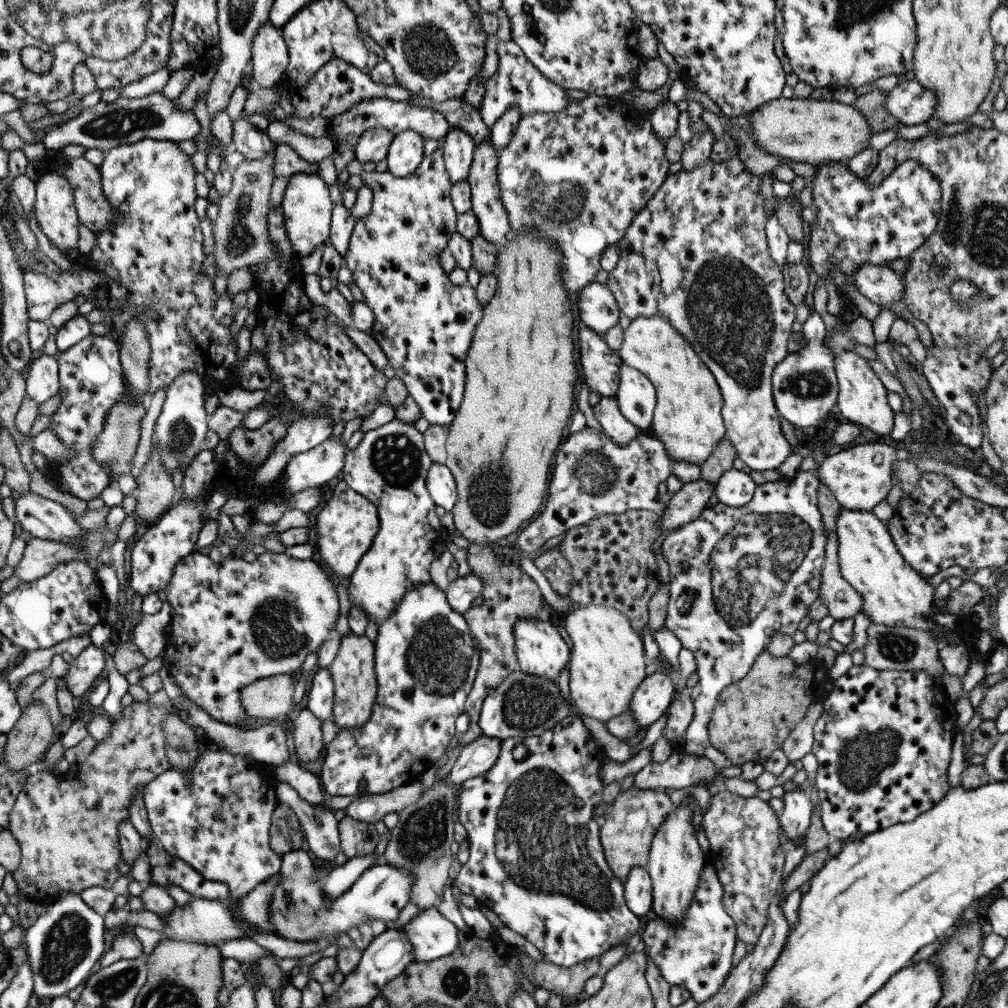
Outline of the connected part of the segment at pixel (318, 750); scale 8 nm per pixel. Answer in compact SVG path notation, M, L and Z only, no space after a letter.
M301 706L294 716L293 723L295 729L292 740L300 762L310 764L322 758L324 727L321 720L312 711Z

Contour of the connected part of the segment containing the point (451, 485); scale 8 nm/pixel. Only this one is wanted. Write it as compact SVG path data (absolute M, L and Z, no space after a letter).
M432 463L427 474L426 486L437 506L451 512L458 502L456 481L451 470L444 464Z

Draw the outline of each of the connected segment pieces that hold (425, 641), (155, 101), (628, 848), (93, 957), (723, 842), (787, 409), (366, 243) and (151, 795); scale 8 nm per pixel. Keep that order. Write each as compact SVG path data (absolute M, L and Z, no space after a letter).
M433 583L423 585L414 591L408 592L402 598L402 602L398 604L398 608L390 614L390 618L378 623L377 634L376 641L374 641L374 668L378 685L376 704L372 708L370 720L362 728L336 728L335 736L330 740L328 746L326 746L324 763L319 779L321 780L321 786L324 787L325 794L328 796L352 796L356 798L368 794L385 794L386 792L393 791L394 788L399 788L399 786L415 783L420 778L421 773L425 772L426 769L443 756L446 748L449 748L448 744L454 740L454 735L456 734L454 722L456 722L456 718L460 714L464 713L468 693L475 682L480 661L478 640L472 636L472 630L470 630L470 626L468 626L468 622L466 622L464 616L448 604L445 592L439 590Z
M162 91L152 92L144 98L116 98L116 100L106 101L101 100L96 106L92 108L86 108L76 118L72 118L61 125L52 126L52 130L44 134L42 142L47 149L58 149L65 147L68 144L79 144L88 148L99 148L102 151L108 151L111 148L116 148L121 144L128 144L138 142L138 140L145 139L146 137L153 138L160 142L172 142L178 143L181 140L194 140L198 134L200 134L201 126L200 121L196 119L193 112L185 112L185 110L179 110L175 106L175 102L168 100L164 97Z
M632 786L626 792L621 792L615 799L614 804L610 806L611 809L608 812L608 816L606 816L605 820L599 826L600 840L606 862L622 884L626 882L626 878L628 878L628 874L634 866L642 866L642 868L645 868L650 854L652 838L658 832L658 828L662 826L662 822L666 820L666 816L670 814L673 806L674 804L670 801L669 796L664 790L636 789L635 786Z
M66 893L48 905L47 909L36 919L36 922L28 927L24 940L26 940L30 970L32 970L33 994L38 995L44 1002L56 997L67 996L76 986L85 984L98 968L100 958L109 947L104 918L84 902L80 893Z
M725 791L710 796L703 816L702 824L710 844L707 858L711 859L724 888L724 910L734 919L737 940L756 944L768 922L768 908L784 872L785 852L779 836L779 815L768 801Z
M813 313L802 323L806 345L798 352L788 352L788 356L776 364L772 372L772 392L779 414L797 428L814 426L828 417L832 406L837 404L839 393L834 364L834 352L825 345L826 324L818 313Z
M442 144L430 155L424 155L418 169L409 176L394 177L389 171L363 171L360 176L362 183L372 189L374 200L372 210L357 218L344 258L352 272L352 282L363 293L364 303L374 311L374 322L368 334L379 344L388 364L395 369L395 376L404 382L409 395L420 406L421 417L429 424L449 426L463 399L464 361L485 305L476 300L476 290L470 284L452 284L440 264L440 254L454 234L458 218L451 201L452 183L445 172Z
M209 744L198 754L190 774L170 768L150 781L143 789L144 806L160 846L186 861L205 879L226 882L231 899L242 898L281 869L281 856L272 850L269 836L271 816L279 804L275 794L278 782L272 765L234 756Z

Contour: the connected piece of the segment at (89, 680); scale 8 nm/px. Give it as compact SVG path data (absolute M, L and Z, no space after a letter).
M92 643L75 660L65 658L70 667L63 675L66 688L75 698L87 696L94 688L95 680L105 674L104 650L98 649Z

